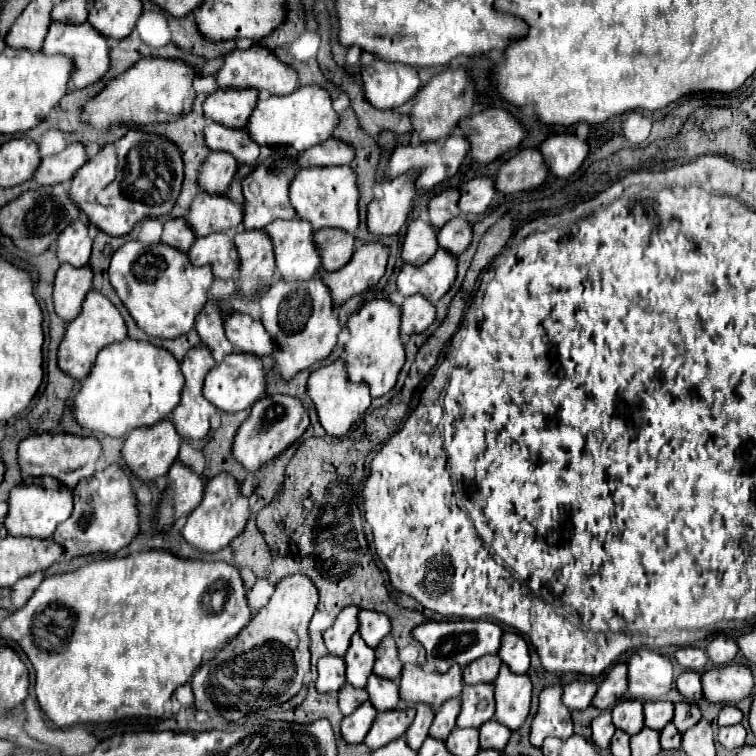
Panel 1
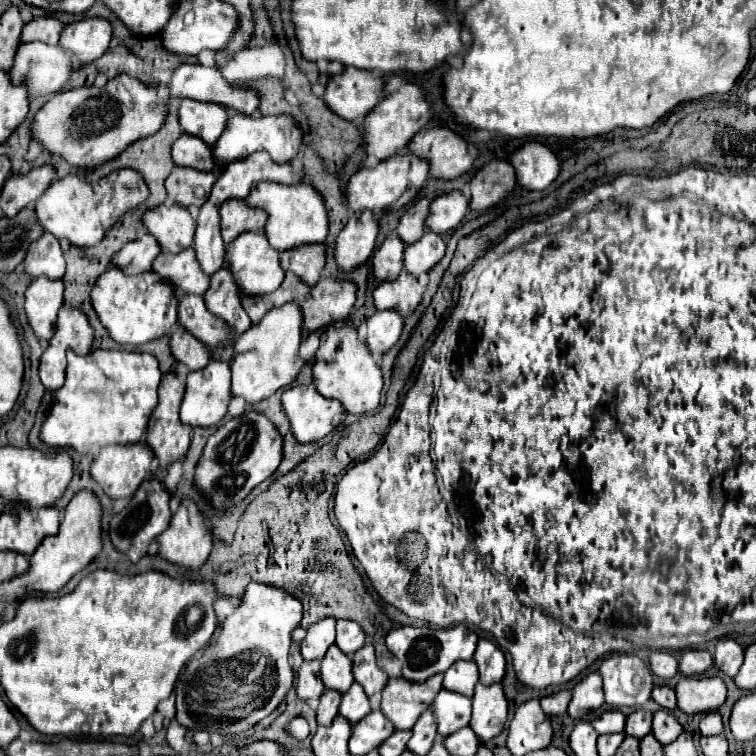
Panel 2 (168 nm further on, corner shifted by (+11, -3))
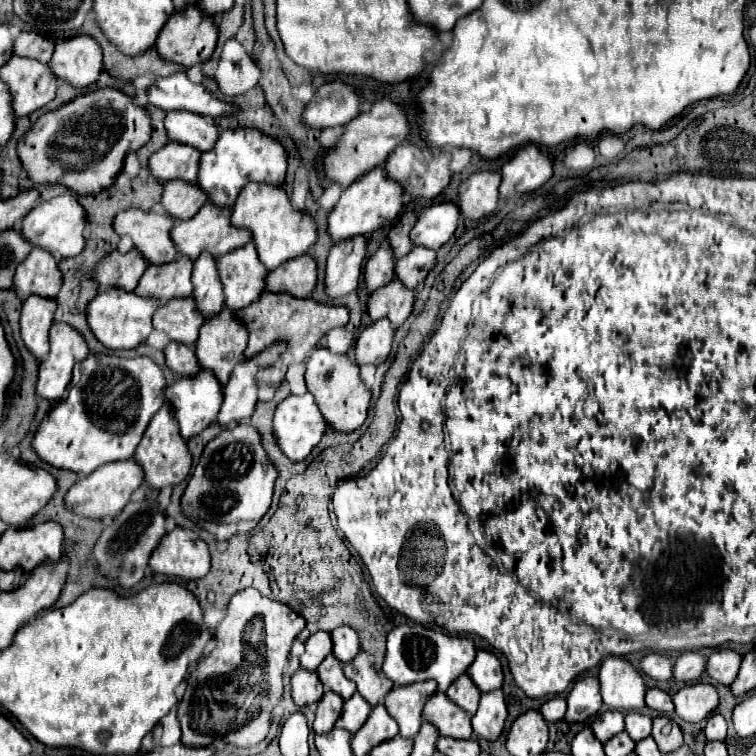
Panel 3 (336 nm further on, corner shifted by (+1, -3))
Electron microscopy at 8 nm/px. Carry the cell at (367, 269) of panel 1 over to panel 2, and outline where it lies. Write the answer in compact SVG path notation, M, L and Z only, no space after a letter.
M287 272L285 280L277 288L277 292L265 294L265 296L245 296L245 298L241 298L241 306L249 314L251 324L257 324L257 320L261 320L265 310L279 308L281 304L293 302L303 312L303 338L305 338L307 334L315 332L315 330L321 330L321 328L327 328L327 326L331 326L335 322L347 320L349 314L351 314L351 308L355 304L355 290L357 288L355 288L355 284L351 280L341 280L341 278L321 278L313 288L309 288L299 278L295 278L291 272Z

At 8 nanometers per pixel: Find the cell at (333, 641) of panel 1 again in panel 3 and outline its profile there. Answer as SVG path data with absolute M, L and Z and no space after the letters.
M325 630L315 632L307 642L305 642L305 654L301 656L301 666L307 670L315 670L325 656L333 650L333 642L331 642L331 634Z

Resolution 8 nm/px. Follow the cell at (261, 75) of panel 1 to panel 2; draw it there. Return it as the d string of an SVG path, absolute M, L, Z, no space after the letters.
M181 64L179 68L173 70L171 82L167 84L169 86L169 96L171 98L191 98L191 100L209 102L209 104L221 104L225 108L235 108L237 112L241 112L245 116L253 116L257 112L257 106L259 106L257 92L251 90L251 88L231 86L229 82L225 82L221 78L223 76L221 76L219 68L215 68L215 66L205 68L205 66L199 66L199 64Z

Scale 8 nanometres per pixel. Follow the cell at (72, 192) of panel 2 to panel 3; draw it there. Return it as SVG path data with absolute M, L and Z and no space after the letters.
M63 194L57 198L51 198L47 202L39 202L25 218L23 218L23 226L21 232L27 240L33 242L33 246L45 248L49 252L59 252L63 258L67 256L77 256L85 250L85 228L87 228L87 212L85 208L77 202L75 194Z

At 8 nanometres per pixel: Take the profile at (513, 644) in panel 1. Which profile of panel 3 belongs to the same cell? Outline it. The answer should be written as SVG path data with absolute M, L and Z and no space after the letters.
M479 650L475 662L467 670L481 692L489 692L503 686L503 668L499 658L489 650Z

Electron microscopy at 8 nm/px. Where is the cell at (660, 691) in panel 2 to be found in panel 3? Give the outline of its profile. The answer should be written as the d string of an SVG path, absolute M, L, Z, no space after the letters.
M651 688L647 692L647 706L657 710L657 712L663 712L663 714L671 714L675 710L673 698L667 692L659 690L659 688Z

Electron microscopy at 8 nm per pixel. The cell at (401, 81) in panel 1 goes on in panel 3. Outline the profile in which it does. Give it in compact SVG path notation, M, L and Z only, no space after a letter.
M345 82L323 84L307 104L305 122L315 128L345 126L361 112L361 96L355 86Z

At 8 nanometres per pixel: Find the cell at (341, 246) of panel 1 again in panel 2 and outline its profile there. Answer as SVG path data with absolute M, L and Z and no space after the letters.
M305 244L281 254L281 268L285 268L285 272L293 272L301 282L311 286L319 282L323 266L325 266L323 244Z

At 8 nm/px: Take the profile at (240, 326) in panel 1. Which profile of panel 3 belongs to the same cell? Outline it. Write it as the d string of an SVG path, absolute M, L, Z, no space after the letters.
M177 298L165 302L153 316L153 326L159 332L167 332L171 340L183 344L195 344L199 338L199 328L205 316L197 310L195 298Z

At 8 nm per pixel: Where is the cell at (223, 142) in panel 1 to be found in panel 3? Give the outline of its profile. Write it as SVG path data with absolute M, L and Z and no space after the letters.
M169 142L151 156L149 166L151 172L163 182L169 180L195 182L199 176L199 158L201 152L197 152L195 148L179 142Z

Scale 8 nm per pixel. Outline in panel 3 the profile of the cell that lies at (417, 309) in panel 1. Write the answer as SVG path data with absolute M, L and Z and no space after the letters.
M381 318L373 322L369 328L365 328L355 344L357 350L357 360L359 364L381 364L389 358L391 344L393 344L395 328L387 318Z

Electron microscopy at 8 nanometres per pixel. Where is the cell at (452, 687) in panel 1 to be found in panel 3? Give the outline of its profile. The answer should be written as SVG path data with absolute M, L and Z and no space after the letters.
M425 680L409 686L397 686L387 694L385 698L387 712L399 724L399 734L403 738L417 736L423 724L423 706L435 692L437 692L437 682Z

